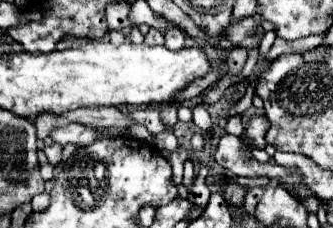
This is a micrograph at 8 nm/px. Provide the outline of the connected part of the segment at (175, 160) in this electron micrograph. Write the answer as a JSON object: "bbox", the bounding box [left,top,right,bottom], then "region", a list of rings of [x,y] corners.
{"bbox":[169,146,188,186],"region":[[[181,146],[169,157],[169,163],[173,172],[173,181],[176,186],[182,183],[184,162],[188,159],[187,151]]]}

